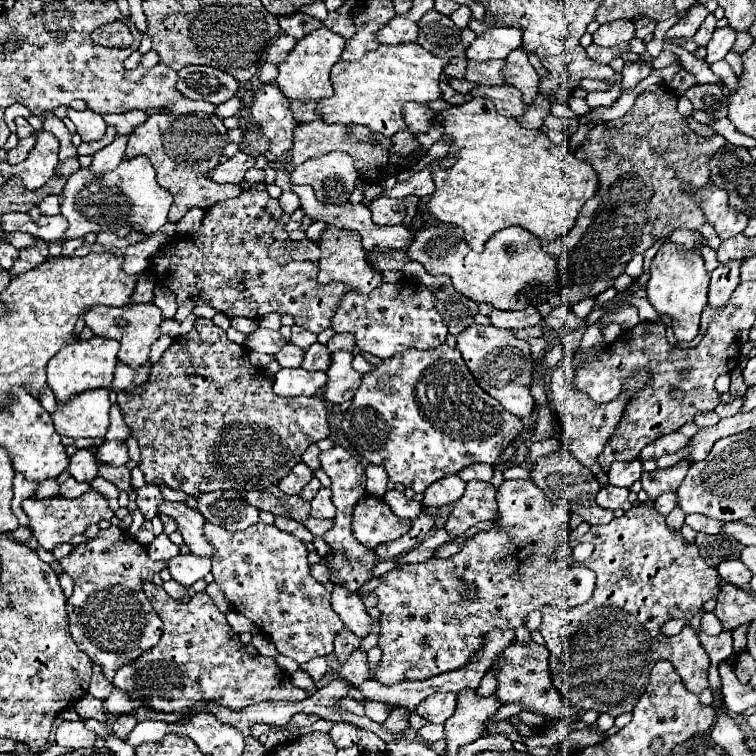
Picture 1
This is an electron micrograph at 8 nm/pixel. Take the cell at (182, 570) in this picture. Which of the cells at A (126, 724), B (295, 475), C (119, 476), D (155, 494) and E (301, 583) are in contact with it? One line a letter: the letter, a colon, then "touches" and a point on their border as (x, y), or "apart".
A: apart
B: apart
C: apart
D: apart
E: touches (211, 564)

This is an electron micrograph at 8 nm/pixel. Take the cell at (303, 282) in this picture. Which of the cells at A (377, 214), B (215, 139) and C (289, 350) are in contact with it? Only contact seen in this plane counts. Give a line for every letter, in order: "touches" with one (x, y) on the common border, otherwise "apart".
A: apart
B: touches (224, 200)
C: apart

